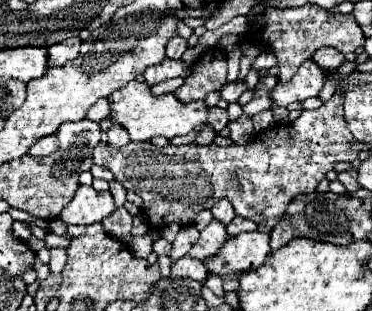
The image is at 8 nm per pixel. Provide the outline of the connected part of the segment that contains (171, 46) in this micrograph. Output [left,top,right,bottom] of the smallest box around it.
[166,35,188,59]

